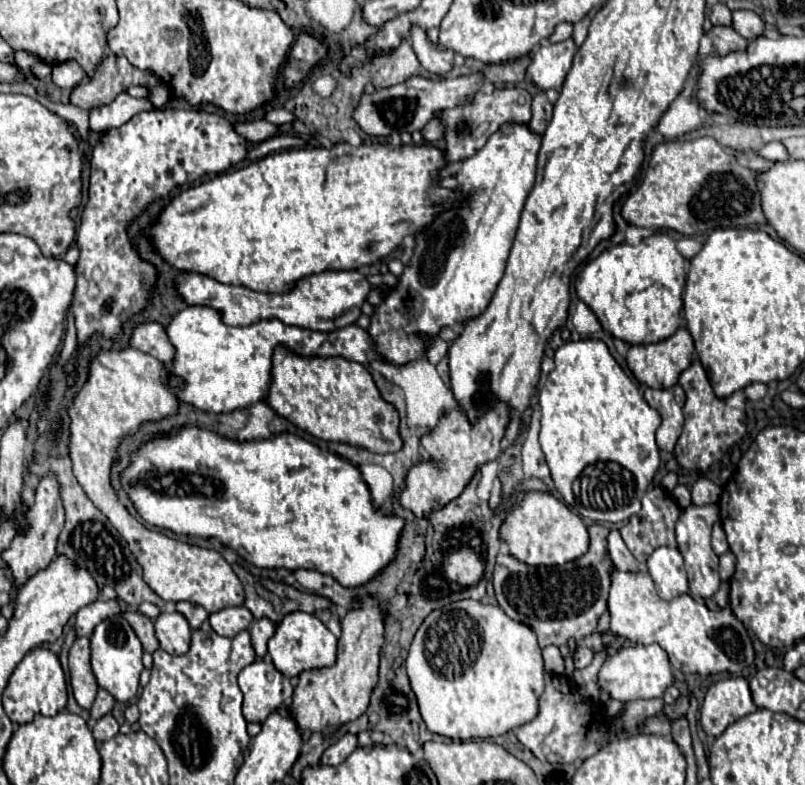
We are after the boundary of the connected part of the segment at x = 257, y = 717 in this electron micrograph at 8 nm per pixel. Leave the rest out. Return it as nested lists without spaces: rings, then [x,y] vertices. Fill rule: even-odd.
[[[257,659],[239,673],[243,691],[243,715],[247,721],[263,723],[273,711],[285,707],[293,695],[289,679],[273,663]]]

